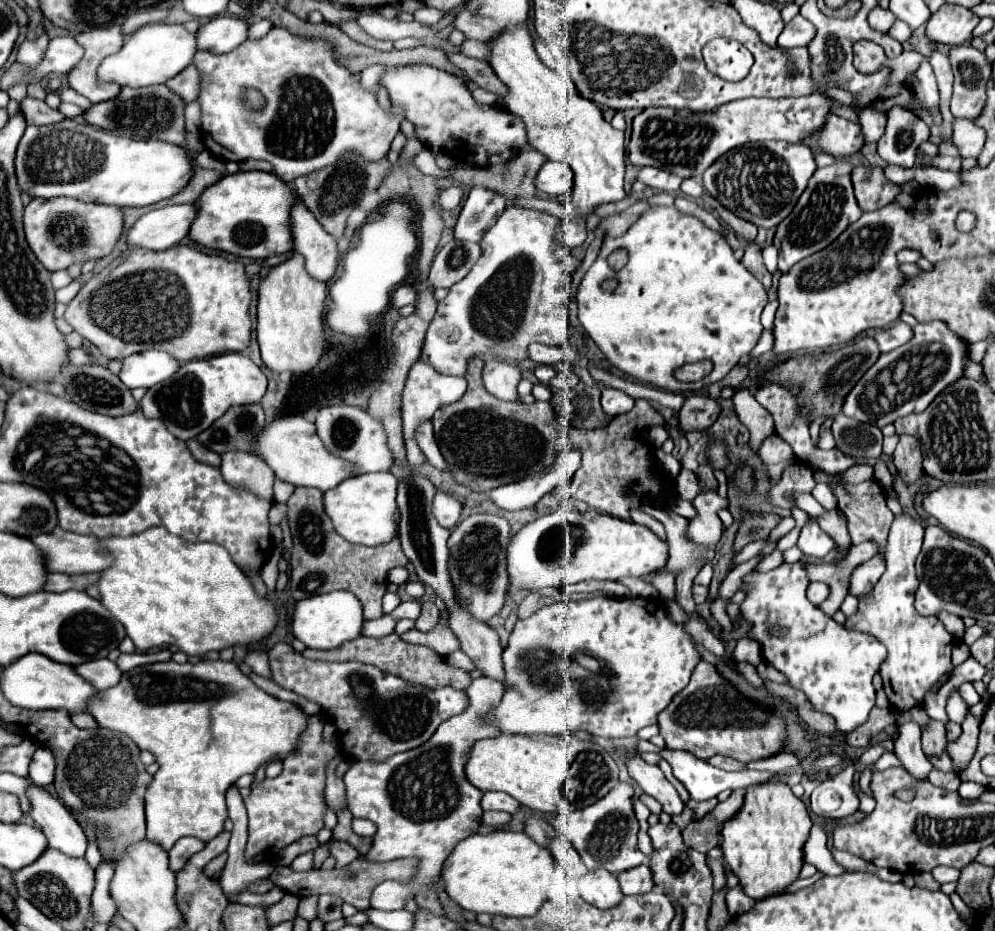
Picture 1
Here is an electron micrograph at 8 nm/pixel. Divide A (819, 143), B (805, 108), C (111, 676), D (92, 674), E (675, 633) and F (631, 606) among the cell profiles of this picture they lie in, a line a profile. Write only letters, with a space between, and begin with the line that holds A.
A
B
C D
E F

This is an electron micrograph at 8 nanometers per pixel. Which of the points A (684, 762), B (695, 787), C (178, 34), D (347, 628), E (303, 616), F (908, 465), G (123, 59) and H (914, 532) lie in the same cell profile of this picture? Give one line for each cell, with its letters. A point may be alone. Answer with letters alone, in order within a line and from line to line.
A B
C G
D E
F
H

